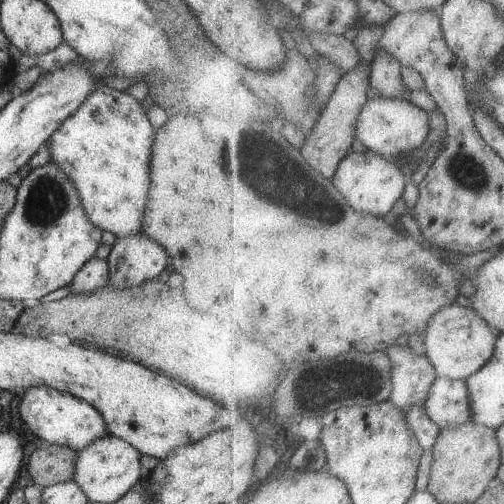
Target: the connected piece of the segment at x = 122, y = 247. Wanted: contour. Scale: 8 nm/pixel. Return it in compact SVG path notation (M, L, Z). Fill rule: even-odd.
M144 232L116 238L107 257L109 284L116 288L134 288L158 279L168 266L164 246Z

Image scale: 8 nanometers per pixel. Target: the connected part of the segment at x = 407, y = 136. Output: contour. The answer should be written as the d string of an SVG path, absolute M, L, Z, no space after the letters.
M382 96L372 98L360 114L357 138L363 142L366 149L382 154L388 159L400 159L420 149L420 146L428 140L430 136L429 113L410 100Z

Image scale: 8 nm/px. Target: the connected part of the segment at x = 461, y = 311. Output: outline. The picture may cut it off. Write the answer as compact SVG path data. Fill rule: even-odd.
M468 301L443 308L427 328L427 356L433 360L439 376L452 380L468 380L480 372L497 352L499 333Z

